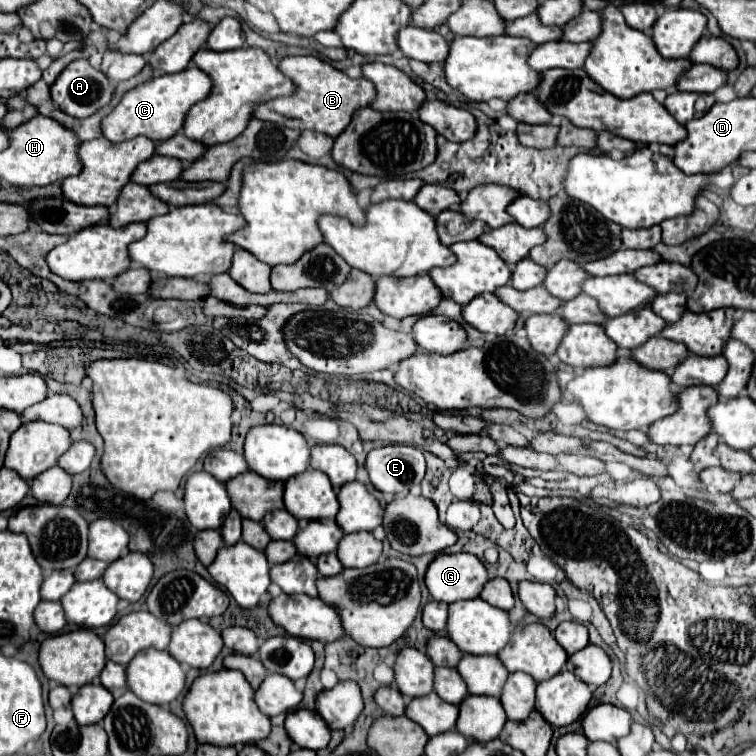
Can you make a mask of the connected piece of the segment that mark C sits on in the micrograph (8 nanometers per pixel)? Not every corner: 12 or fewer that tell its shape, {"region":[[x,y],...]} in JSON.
{"region":[[191,65],[131,89],[103,119],[113,143],[183,129],[211,93]]}

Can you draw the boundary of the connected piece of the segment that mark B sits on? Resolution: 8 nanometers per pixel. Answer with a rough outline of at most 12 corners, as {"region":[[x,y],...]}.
{"region":[[285,57],[297,93],[257,119],[337,137],[375,85],[319,57]]}

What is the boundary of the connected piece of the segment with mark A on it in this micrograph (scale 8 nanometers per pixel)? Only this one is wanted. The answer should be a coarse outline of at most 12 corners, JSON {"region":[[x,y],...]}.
{"region":[[87,59],[71,61],[51,87],[61,111],[89,117],[115,85]]}

